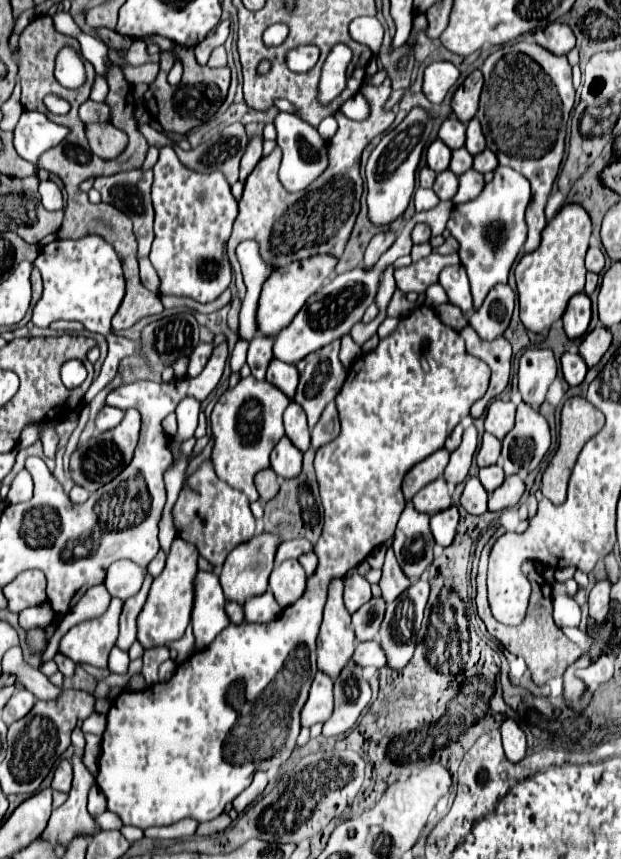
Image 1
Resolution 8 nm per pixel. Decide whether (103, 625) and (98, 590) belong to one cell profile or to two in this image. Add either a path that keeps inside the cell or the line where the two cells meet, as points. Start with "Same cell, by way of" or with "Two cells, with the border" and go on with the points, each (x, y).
Two cells, with the border (58, 652), (61, 639), (69, 632), (69, 629), (83, 621), (88, 621), (102, 615), (107, 610), (107, 607), (109, 607), (112, 597)

